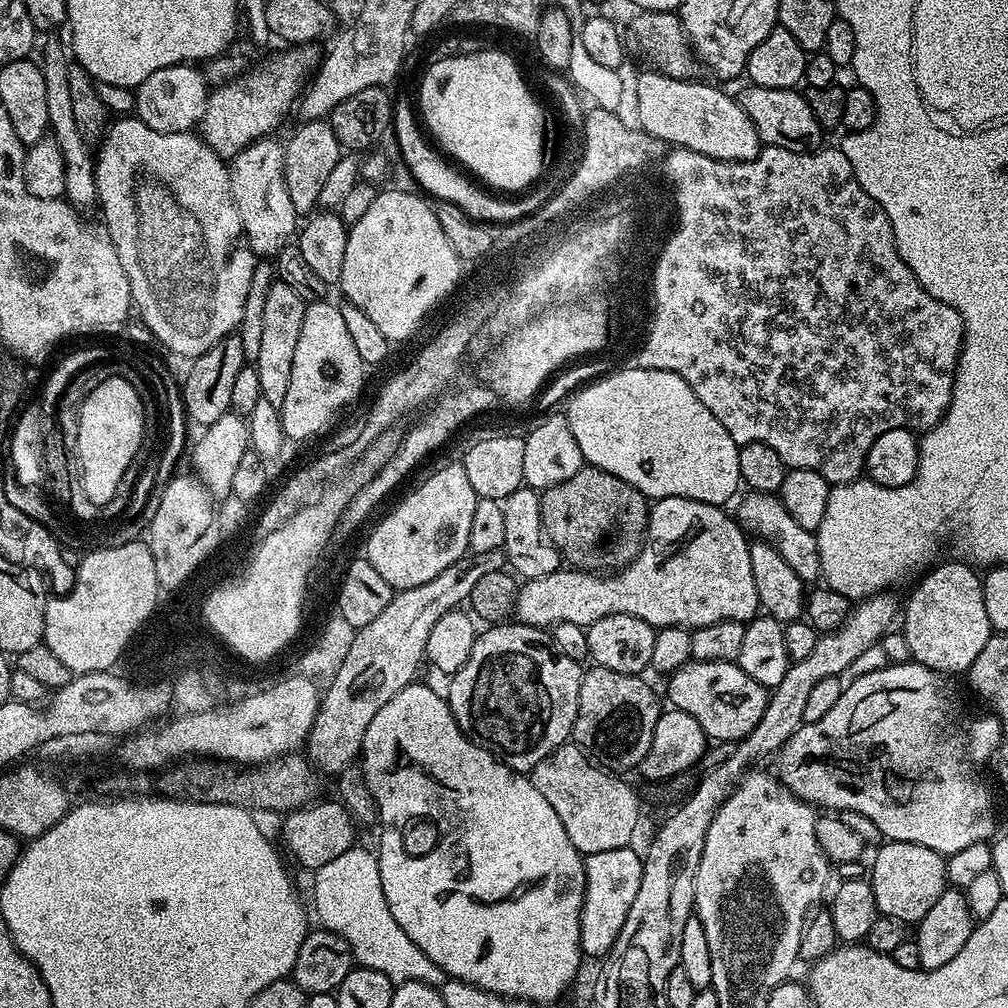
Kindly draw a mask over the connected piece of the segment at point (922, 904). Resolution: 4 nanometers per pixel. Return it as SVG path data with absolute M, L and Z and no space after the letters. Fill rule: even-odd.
M901 840L881 843L876 849L872 866L870 862L870 883L877 913L900 920L906 926L919 924L922 918L926 918L930 906L934 906L944 893L948 878L945 857L926 846Z

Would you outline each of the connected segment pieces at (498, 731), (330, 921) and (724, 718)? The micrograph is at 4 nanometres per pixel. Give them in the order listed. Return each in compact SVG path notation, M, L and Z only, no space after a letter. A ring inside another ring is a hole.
M501 622L485 627L477 635L470 658L457 672L451 673L446 699L460 732L471 744L484 748L507 768L528 774L538 762L542 762L542 758L571 737L578 710L581 675L581 665L560 655L552 647L545 629L519 622Z
M353 846L334 862L326 862L326 866L315 869L316 885L312 892L316 895L316 912L327 931L338 934L352 951L353 961L359 967L378 970L390 978L393 985L405 984L413 980L433 986L443 985L446 977L444 971L394 922L394 914L390 914L390 906L386 902L386 894L382 894L382 878L380 862L375 851L367 852L361 846Z
M692 660L683 664L678 671L671 673L667 680L668 704L679 712L690 714L690 718L694 718L694 722L698 722L698 726L702 726L705 737L709 741L732 740L731 742L739 742L745 740L750 734L750 730L754 730L754 726L758 726L758 722L768 705L770 695L769 689L754 682L754 678L750 678L750 674L746 674L746 670L742 670L740 665L735 662Z

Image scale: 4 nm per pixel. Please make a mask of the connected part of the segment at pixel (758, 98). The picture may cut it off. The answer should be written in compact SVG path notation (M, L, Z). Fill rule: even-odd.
M757 84L747 87L738 93L738 99L765 145L795 152L814 152L825 143L825 129L820 127L818 118L814 118L814 110L810 110L806 98L799 91L791 88L770 90Z

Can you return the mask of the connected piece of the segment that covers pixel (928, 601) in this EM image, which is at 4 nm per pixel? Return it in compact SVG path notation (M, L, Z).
M937 563L932 573L913 590L908 596L908 604L902 608L902 631L906 643L910 645L910 654L915 663L926 666L937 674L949 674L948 672L967 673L969 666L982 654L982 646L992 635L990 618L986 618L986 606L984 605L984 586L979 575L975 576L969 565L964 564L940 564Z

